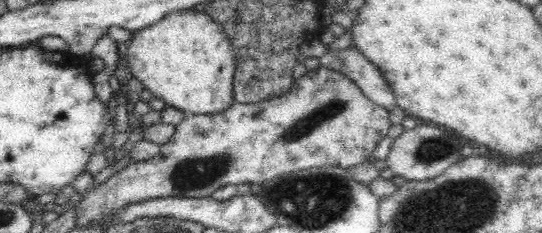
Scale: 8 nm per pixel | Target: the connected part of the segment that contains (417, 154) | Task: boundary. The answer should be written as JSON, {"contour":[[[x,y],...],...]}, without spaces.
{"contour":[[[418,122],[413,129],[404,130],[397,138],[393,140],[393,145],[386,163],[388,168],[395,173],[397,181],[423,181],[430,180],[441,175],[453,163],[461,159],[461,139],[457,133],[451,129],[441,127],[431,127]]]}

